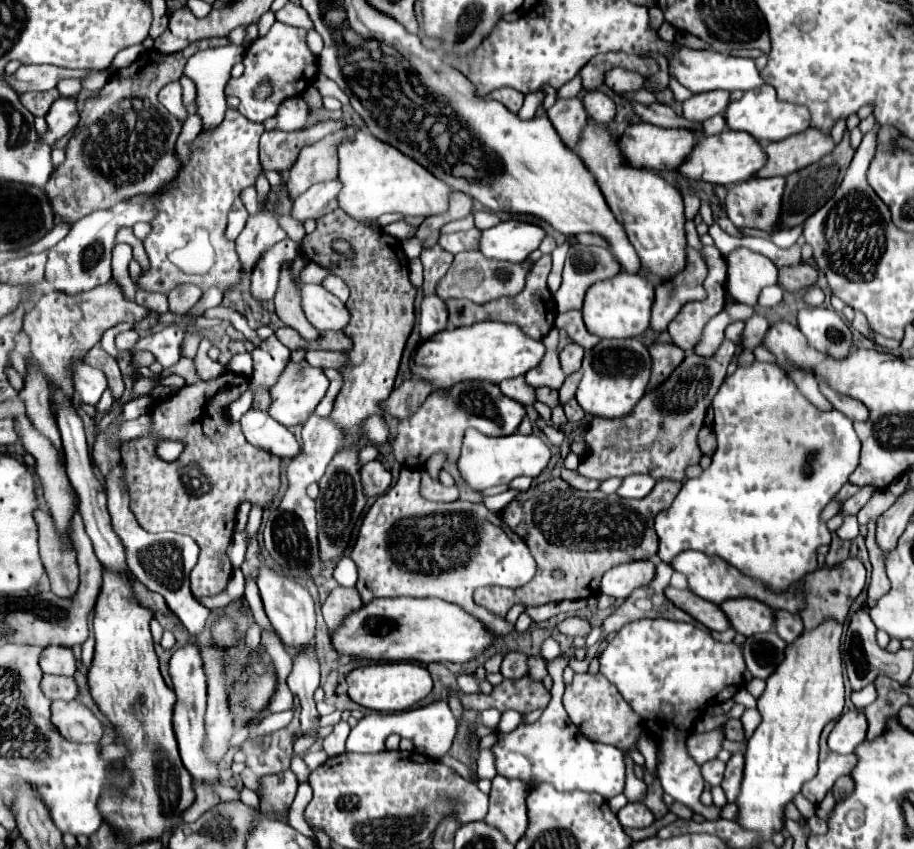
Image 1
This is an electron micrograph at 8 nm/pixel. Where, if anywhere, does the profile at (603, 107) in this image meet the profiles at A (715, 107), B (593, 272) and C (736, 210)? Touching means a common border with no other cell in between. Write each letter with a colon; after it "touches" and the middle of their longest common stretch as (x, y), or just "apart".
A: apart
B: apart
C: apart

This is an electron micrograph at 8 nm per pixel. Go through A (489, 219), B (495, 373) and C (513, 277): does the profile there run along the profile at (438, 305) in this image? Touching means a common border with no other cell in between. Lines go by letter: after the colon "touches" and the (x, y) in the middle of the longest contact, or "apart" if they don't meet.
A: apart
B: touches (434, 334)
C: touches (439, 296)

